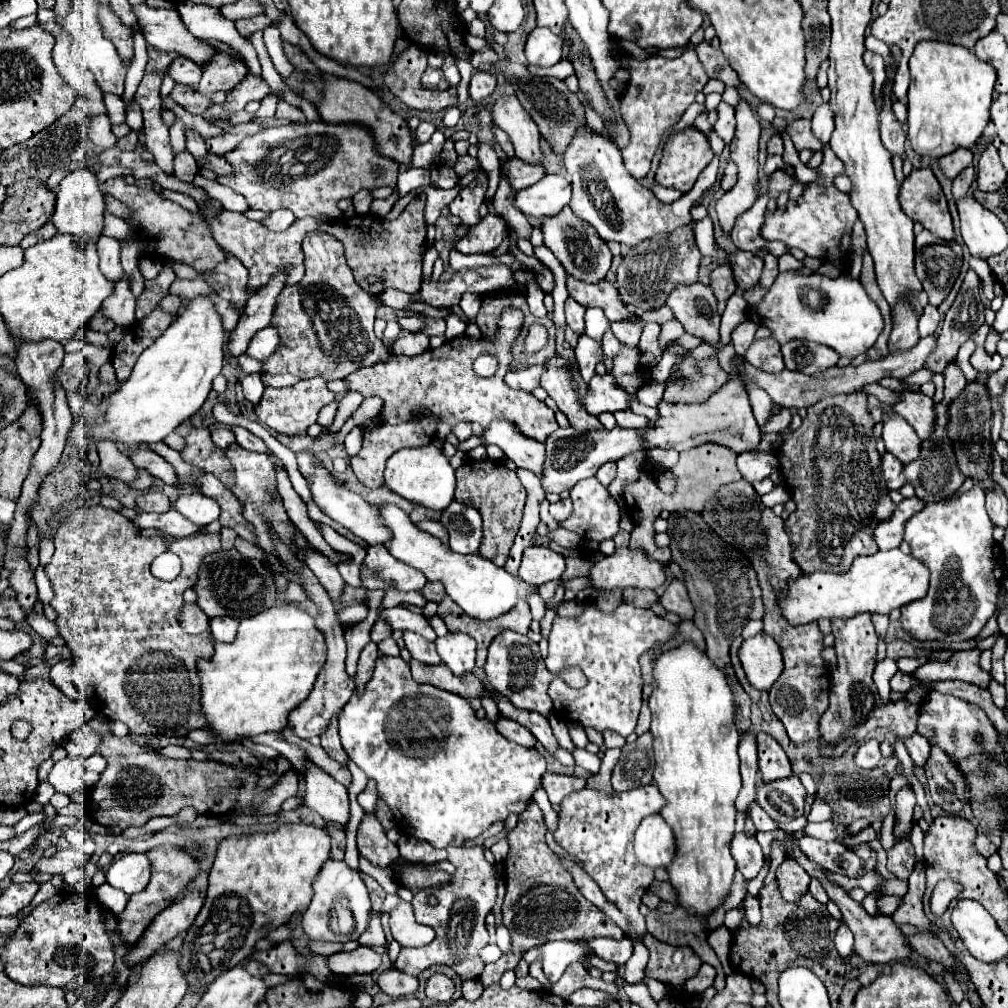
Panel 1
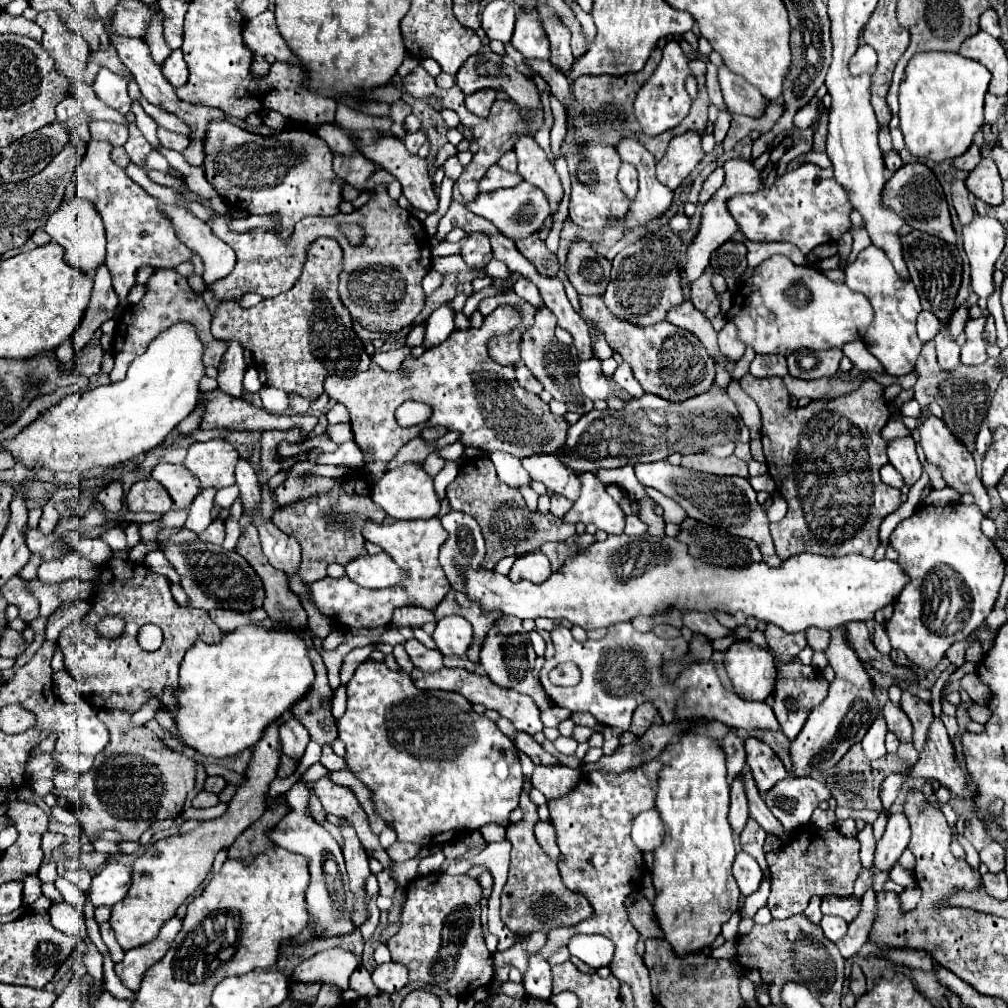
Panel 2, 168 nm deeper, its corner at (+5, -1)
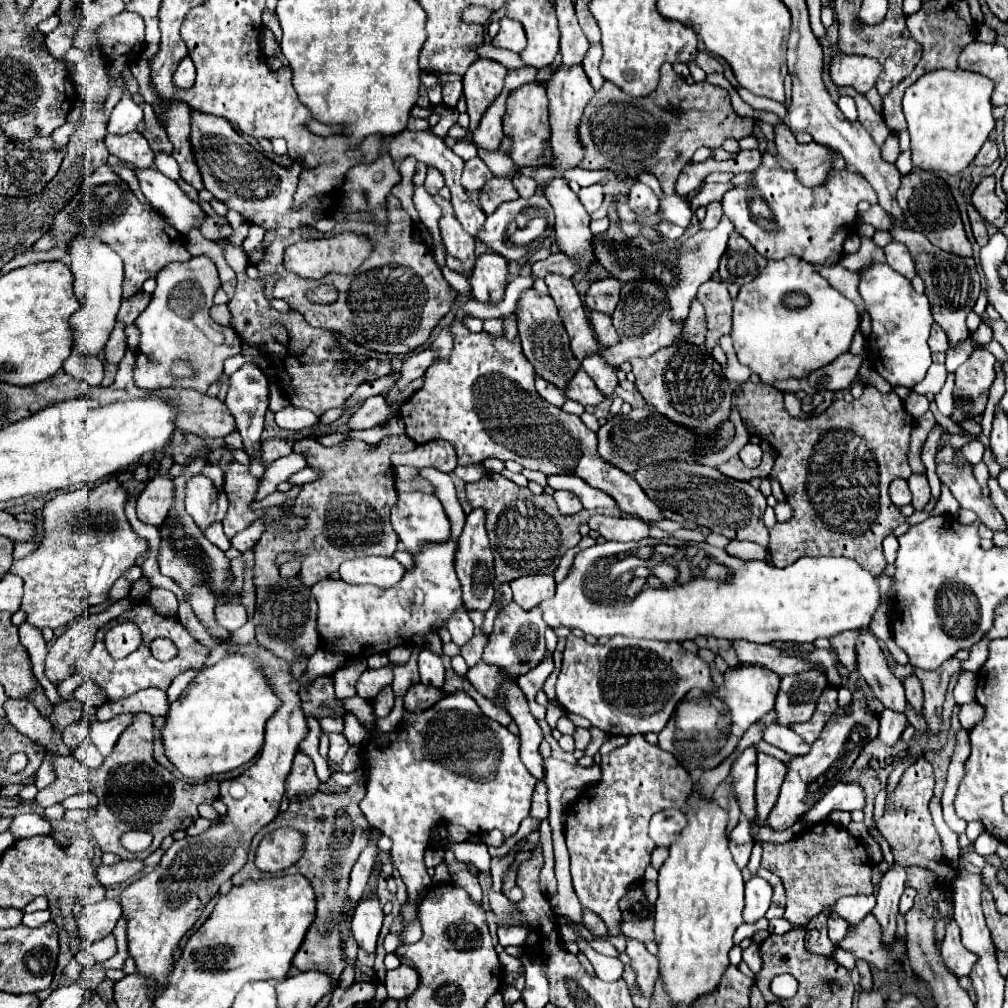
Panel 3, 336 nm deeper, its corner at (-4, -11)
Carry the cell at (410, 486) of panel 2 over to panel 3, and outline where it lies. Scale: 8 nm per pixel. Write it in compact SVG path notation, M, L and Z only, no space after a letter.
M411 491L411 493L401 493L397 497L395 507L391 509L391 525L395 529L395 533L399 535L399 539L405 543L405 549L409 553L417 553L421 543L427 541L447 541L451 535L451 523L449 517L441 505L441 501L431 495L431 493L421 493L421 491Z

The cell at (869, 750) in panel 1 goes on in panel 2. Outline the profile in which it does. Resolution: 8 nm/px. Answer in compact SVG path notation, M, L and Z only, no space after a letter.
M878 717L872 727L868 729L868 733L864 735L862 739L862 747L864 747L864 755L874 761L874 759L880 759L882 755L886 755L886 747L884 747L884 737L888 733L888 727L886 727L886 721L884 717Z

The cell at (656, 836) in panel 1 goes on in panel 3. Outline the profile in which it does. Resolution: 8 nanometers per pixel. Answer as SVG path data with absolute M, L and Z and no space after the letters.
M679 809L659 811L651 817L649 837L657 847L671 847L677 841L677 835L685 827L685 815Z

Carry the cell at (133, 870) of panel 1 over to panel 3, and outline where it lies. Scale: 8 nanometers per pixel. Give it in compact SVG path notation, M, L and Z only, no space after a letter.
M105 897L101 903L85 907L83 913L77 917L79 937L83 941L95 943L113 931L119 917L121 917L121 903L117 899Z

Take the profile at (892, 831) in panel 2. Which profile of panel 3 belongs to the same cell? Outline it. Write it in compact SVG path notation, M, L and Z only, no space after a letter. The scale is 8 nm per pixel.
M893 861L887 869L887 873L881 879L881 889L875 895L877 905L873 909L873 915L881 923L885 931L885 943L891 943L895 937L895 915L899 909L899 897L905 889L905 867L897 861Z

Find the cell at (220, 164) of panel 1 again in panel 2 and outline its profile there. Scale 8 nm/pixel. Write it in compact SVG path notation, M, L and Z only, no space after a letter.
M158 127L158 139L166 149L174 149L174 151L180 151L180 153L186 149L186 135L182 135L182 133Z

